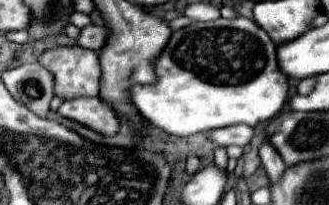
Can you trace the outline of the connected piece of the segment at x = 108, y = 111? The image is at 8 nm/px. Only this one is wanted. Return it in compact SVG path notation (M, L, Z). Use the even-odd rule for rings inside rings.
M98 95L68 99L60 105L58 113L72 121L80 121L80 123L92 127L102 135L114 135L114 133L118 133L118 127L120 127L120 119L116 115L116 111Z

